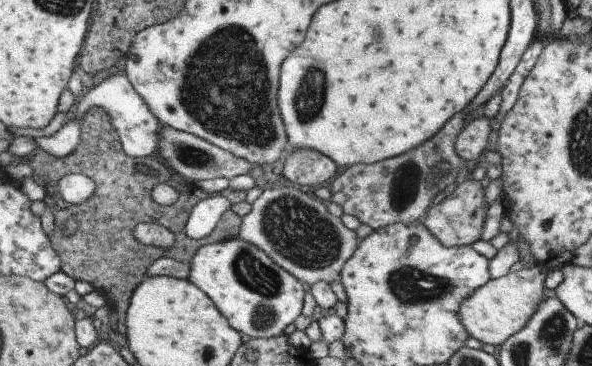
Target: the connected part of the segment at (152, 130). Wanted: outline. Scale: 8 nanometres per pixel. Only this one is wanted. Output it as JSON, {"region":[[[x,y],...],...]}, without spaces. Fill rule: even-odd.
{"region":[[[110,75],[98,85],[89,90],[86,95],[79,99],[77,110],[85,115],[91,108],[104,108],[112,120],[125,153],[130,157],[142,158],[158,153],[160,144],[160,130],[165,126],[158,120],[157,116],[148,108],[148,104],[127,75]]]}

